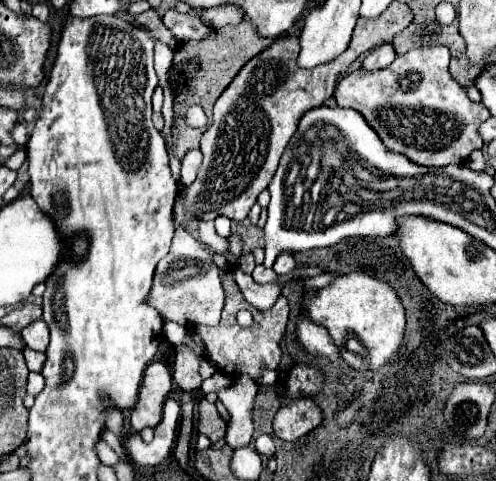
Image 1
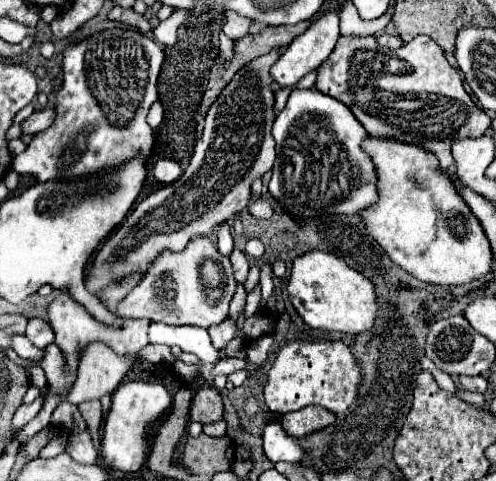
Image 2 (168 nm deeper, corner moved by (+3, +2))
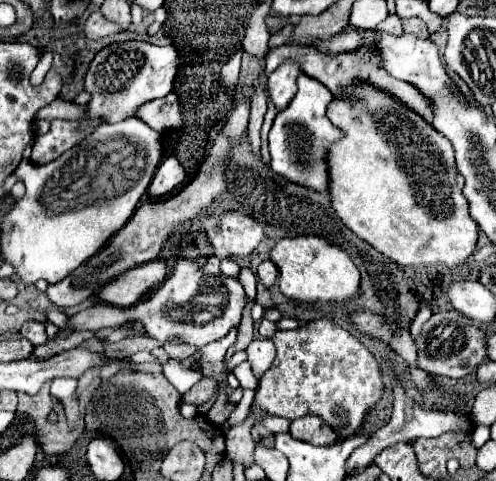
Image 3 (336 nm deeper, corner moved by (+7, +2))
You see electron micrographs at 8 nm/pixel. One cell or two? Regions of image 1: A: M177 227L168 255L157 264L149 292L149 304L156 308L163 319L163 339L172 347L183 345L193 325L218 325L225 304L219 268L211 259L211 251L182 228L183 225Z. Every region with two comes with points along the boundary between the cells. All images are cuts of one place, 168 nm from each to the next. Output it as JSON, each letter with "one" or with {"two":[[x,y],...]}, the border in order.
{"A":{"two":[[163,319],[172,320],[190,328]]}}

